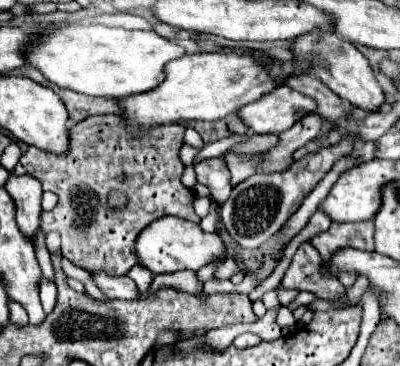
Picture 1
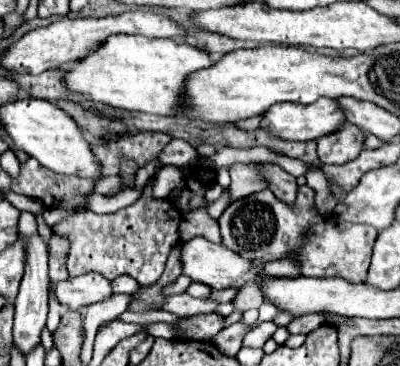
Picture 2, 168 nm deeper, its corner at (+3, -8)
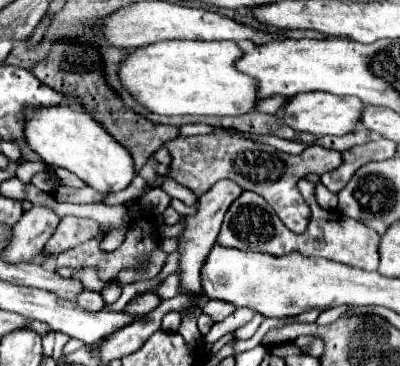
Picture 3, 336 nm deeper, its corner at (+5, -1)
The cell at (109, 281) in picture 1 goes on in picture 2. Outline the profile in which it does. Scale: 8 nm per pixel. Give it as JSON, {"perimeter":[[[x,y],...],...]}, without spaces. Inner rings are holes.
{"perimeter":[[[89,272],[89,274],[77,276],[77,278],[59,282],[59,284],[51,284],[51,286],[53,286],[59,302],[73,310],[79,310],[79,308],[95,304],[95,302],[109,300],[113,296],[111,280],[107,280],[99,272]]]}

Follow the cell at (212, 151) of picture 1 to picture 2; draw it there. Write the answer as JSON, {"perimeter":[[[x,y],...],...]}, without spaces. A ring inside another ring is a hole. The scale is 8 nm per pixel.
{"perimeter":[[[165,166],[155,180],[153,186],[153,196],[155,198],[167,198],[171,194],[171,190],[175,190],[181,182],[185,180],[185,172],[179,166]]]}

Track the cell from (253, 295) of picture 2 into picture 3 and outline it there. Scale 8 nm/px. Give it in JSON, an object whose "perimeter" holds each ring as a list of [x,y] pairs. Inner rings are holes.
{"perimeter":[[[207,301],[207,303],[203,305],[203,313],[209,315],[213,323],[223,321],[223,319],[225,319],[227,315],[231,315],[233,311],[235,311],[235,309],[233,309],[231,305],[225,305],[223,301]]]}

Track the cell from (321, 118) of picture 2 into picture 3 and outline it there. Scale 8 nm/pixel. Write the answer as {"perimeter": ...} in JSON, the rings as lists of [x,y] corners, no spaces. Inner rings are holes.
{"perimeter":[[[301,93],[283,107],[283,121],[295,131],[311,135],[347,135],[361,121],[365,105],[355,97],[333,97],[331,93]]]}

